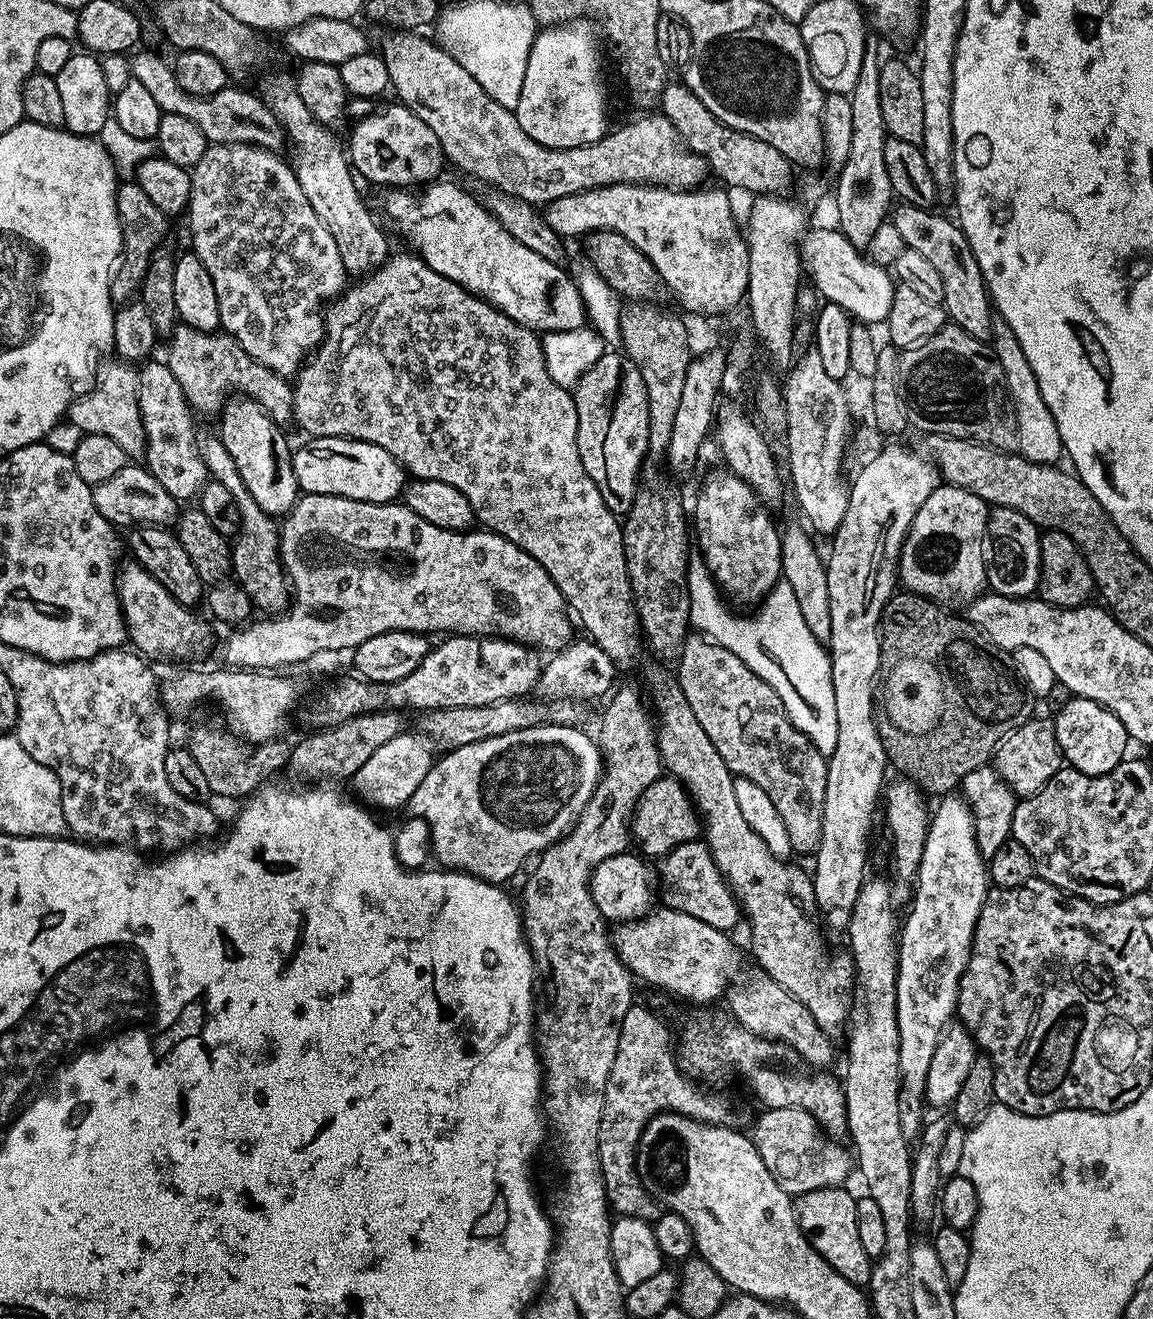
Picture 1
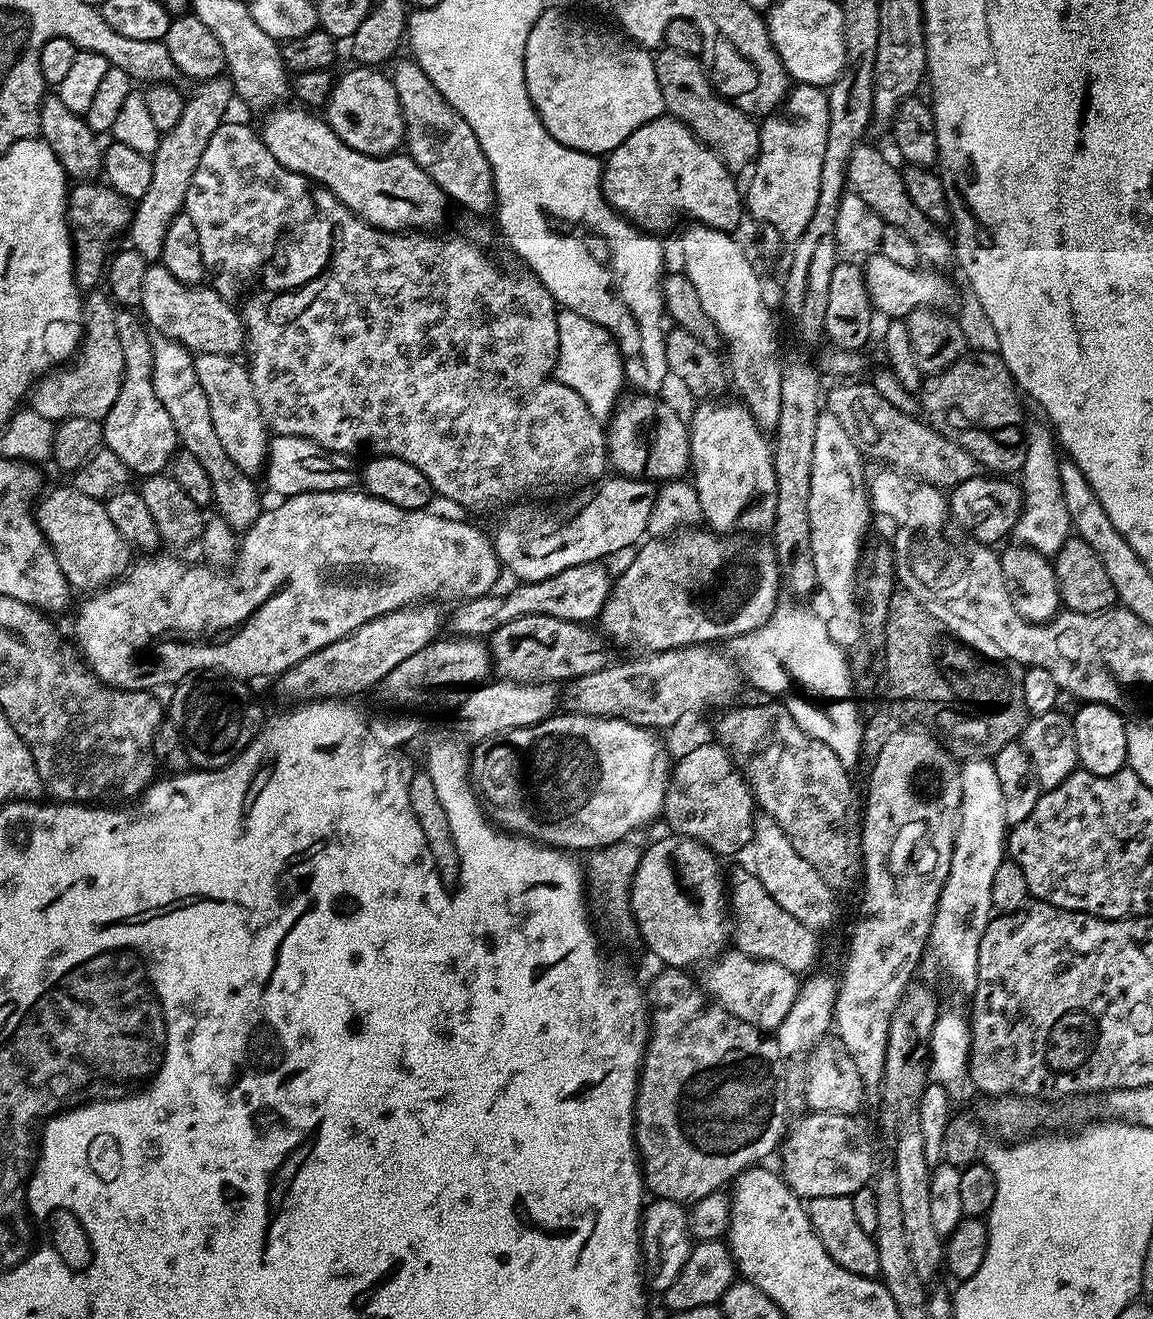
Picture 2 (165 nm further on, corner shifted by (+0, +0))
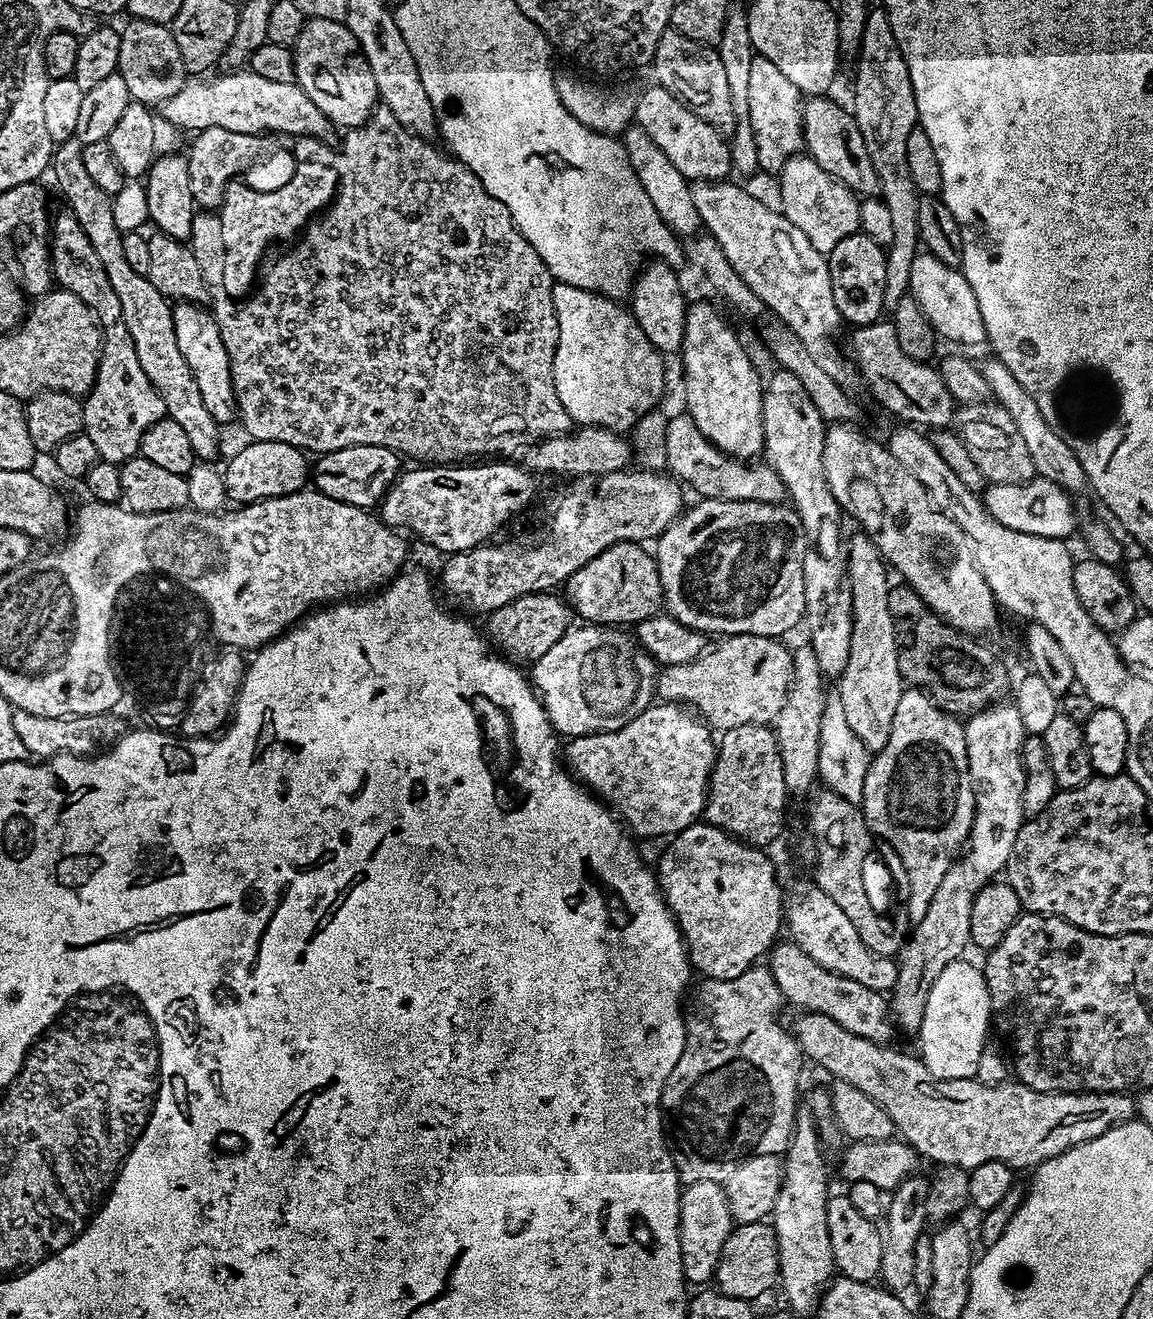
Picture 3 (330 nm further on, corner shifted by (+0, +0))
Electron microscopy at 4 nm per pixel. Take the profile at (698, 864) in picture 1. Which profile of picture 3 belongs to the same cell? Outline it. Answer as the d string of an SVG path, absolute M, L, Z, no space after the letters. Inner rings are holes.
M777 943L771 949L770 967L772 976L781 997L792 1004L797 1004L804 1012L817 1012L826 1018L834 1018L842 1030L850 1030L850 1034L858 1034L876 1044L888 1044L894 1033L894 1021L890 1015L890 1004L885 993L870 990L870 986L862 986L862 982L854 982L845 976L826 970L810 954L806 954L796 943Z

